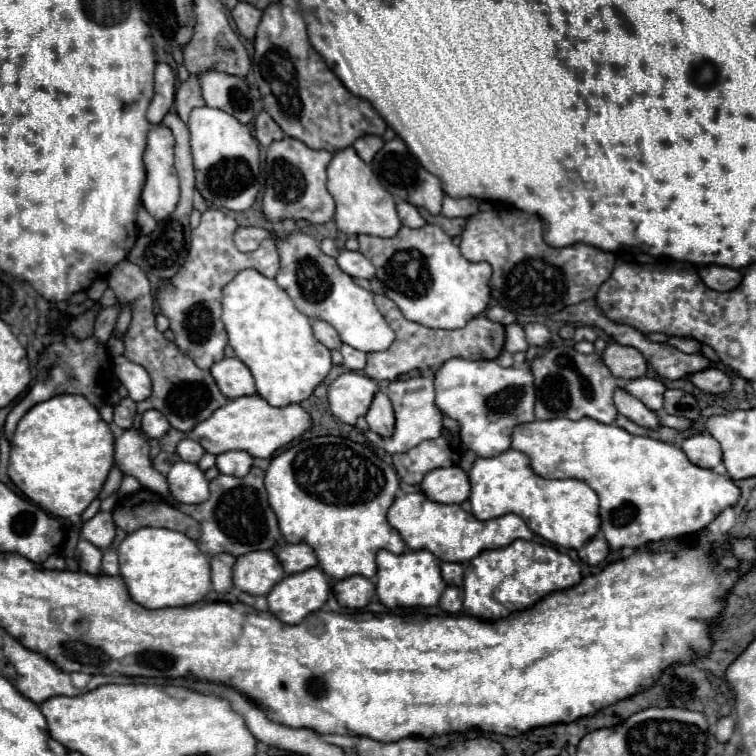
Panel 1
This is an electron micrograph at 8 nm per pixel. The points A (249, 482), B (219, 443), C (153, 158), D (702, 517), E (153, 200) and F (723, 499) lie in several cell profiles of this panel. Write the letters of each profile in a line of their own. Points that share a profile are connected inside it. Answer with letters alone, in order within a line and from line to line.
A
B
C E
D F

